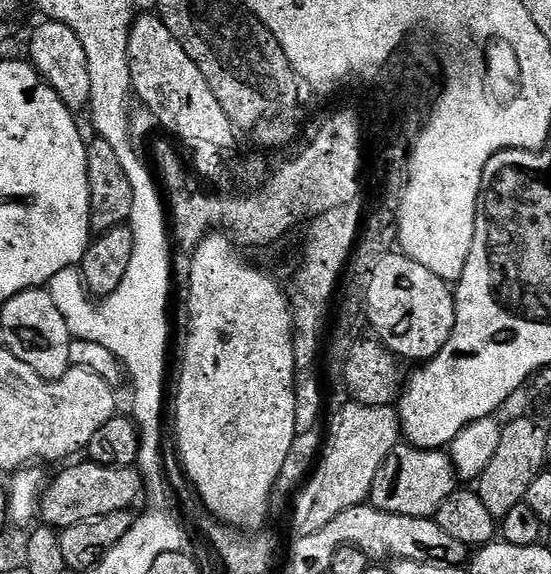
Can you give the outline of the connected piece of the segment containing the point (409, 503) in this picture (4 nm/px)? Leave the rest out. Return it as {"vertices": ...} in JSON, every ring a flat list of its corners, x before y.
{"vertices":[[442,451,402,452,391,453,380,467,370,489,369,504,382,513,389,513,391,517,433,518,440,511,442,504,456,492,454,462]]}

